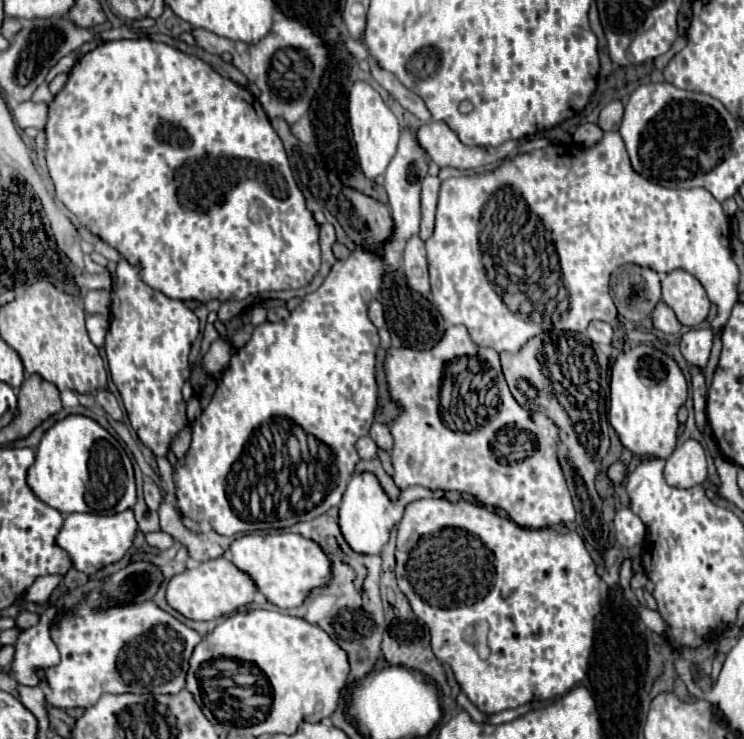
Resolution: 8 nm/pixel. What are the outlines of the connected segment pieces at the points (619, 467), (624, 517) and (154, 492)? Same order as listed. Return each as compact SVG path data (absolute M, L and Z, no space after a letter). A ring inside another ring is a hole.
M614 462L608 470L606 476L610 482L622 482L626 478L626 464L624 462Z
M620 508L614 518L614 528L616 528L616 540L622 548L632 548L644 540L644 522L630 510L630 508Z
M154 482L144 484L144 498L146 498L146 504L148 504L150 510L158 510L158 506L160 506L160 502L162 502L160 488L158 488Z

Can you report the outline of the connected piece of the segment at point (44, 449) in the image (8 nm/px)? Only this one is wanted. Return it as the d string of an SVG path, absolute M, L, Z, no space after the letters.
M70 414L44 432L36 448L36 460L28 468L26 482L42 502L64 514L90 512L110 516L136 504L134 468L122 444L96 420L80 414Z

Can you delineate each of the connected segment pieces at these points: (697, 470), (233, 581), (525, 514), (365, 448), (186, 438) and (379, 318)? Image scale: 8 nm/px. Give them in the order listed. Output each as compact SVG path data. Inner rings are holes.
M686 440L666 460L664 478L670 486L692 488L696 484L702 484L706 476L706 454L696 440Z
M220 556L216 560L202 562L196 568L188 568L182 574L174 576L168 582L166 590L166 600L168 604L184 614L190 620L216 620L224 614L230 614L242 606L248 606L254 600L256 594L256 584L244 570L234 566L228 556Z
M448 326L446 332L444 332L444 338L440 338L440 342L432 348L432 350L408 350L408 348L390 348L388 354L386 354L386 362L384 362L384 370L386 370L386 380L388 380L388 386L390 386L390 396L394 402L402 404L404 412L392 422L390 430L392 430L392 436L394 436L394 448L392 448L392 464L394 464L394 482L400 490L408 488L408 486L426 486L430 490L456 490L456 492L466 492L466 494L472 494L474 498L478 498L480 502L484 504L490 504L490 506L496 506L496 508L502 508L510 520L514 520L518 526L522 528L550 528L552 522L572 522L576 512L574 512L574 504L572 504L572 498L570 498L570 492L568 492L568 486L566 486L566 480L564 480L564 474L562 474L562 468L558 464L558 458L556 458L556 434L558 434L558 428L550 422L548 416L544 416L542 412L532 412L532 410L526 410L522 408L514 396L510 394L508 390L508 384L502 376L502 370L500 370L500 360L498 360L498 352L490 350L490 348L478 348L464 326ZM508 432L520 432L516 434L512 440L508 438ZM522 448L528 448L528 450L534 450L530 452L526 458L522 460L514 460L512 458L512 450L522 450Z
M362 436L362 438L356 442L356 450L358 450L358 456L360 456L362 460L370 460L370 458L376 456L378 446L376 446L376 442L374 442L370 436Z
M186 426L186 428L182 430L182 434L180 434L180 440L174 440L174 442L172 442L172 452L176 454L176 458L182 458L182 456L188 452L190 442L192 442L190 438L192 438L192 428Z
M374 300L374 302L370 304L368 314L370 314L370 320L372 320L372 324L374 324L376 328L384 328L384 326L386 326L386 322L384 322L384 308L382 308L382 304L380 304L378 300Z

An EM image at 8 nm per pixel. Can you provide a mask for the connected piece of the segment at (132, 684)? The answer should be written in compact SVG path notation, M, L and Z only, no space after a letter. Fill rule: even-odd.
M92 590L84 602L76 608L76 616L64 616L52 626L50 634L54 644L60 650L60 664L46 670L48 684L52 688L52 694L46 696L46 700L56 708L88 708L98 702L98 698L106 692L110 694L122 694L122 692L134 692L134 694L176 694L186 684L186 672L188 672L188 660L192 656L194 646L202 640L202 636L176 620L172 614L158 608L152 600L142 604L128 604L120 608L110 608L106 612L94 610L98 606L100 592Z

